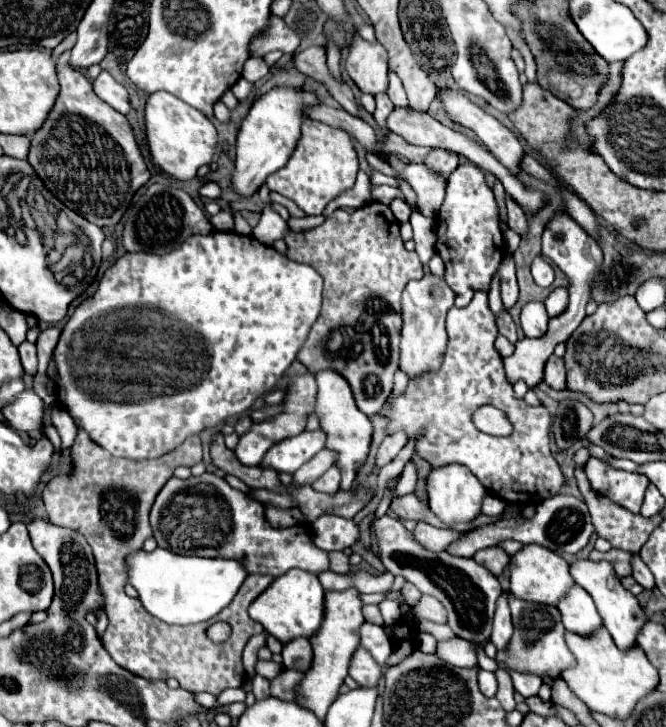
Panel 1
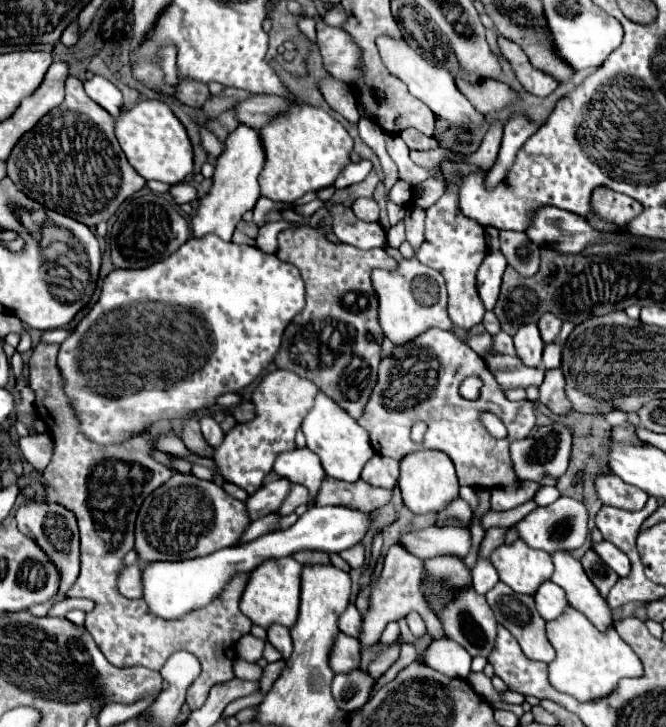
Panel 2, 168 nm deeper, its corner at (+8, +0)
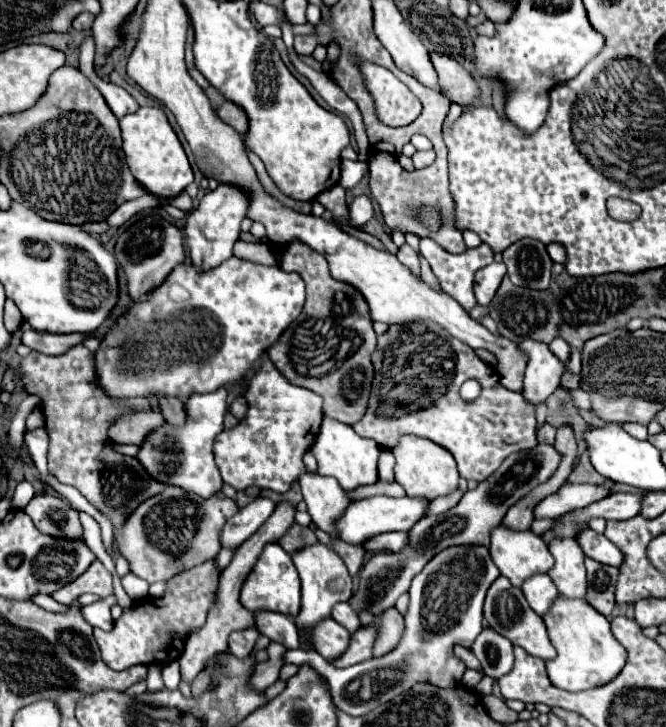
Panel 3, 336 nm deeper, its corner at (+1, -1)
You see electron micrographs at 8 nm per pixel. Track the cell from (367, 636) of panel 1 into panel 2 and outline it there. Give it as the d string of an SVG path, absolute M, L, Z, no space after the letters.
M351 602L349 606L347 606L347 610L339 616L339 630L343 632L343 634L347 634L347 636L353 636L353 638L357 638L359 636L359 626L361 626L361 614L359 614L359 610L355 608L355 604Z

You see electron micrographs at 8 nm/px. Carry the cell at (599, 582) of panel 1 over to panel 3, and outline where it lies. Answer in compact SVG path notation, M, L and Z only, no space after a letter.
M554 539L550 543L550 553L556 563L548 571L558 591L570 599L586 599L588 583L584 569L584 553L576 539Z

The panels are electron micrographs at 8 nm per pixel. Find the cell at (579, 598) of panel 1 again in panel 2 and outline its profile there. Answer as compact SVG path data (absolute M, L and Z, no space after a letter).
M543 582L533 594L533 600L537 612L545 620L555 620L567 608L567 598L563 598L563 590L553 582Z

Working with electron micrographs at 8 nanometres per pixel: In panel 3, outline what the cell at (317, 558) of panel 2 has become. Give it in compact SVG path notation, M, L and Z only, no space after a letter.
M294 523L294 527L292 527L278 543L282 545L284 551L296 553L296 551L300 551L300 549L306 547L306 545L316 545L318 539L316 539L316 535L314 535L314 529L302 527L302 525Z

